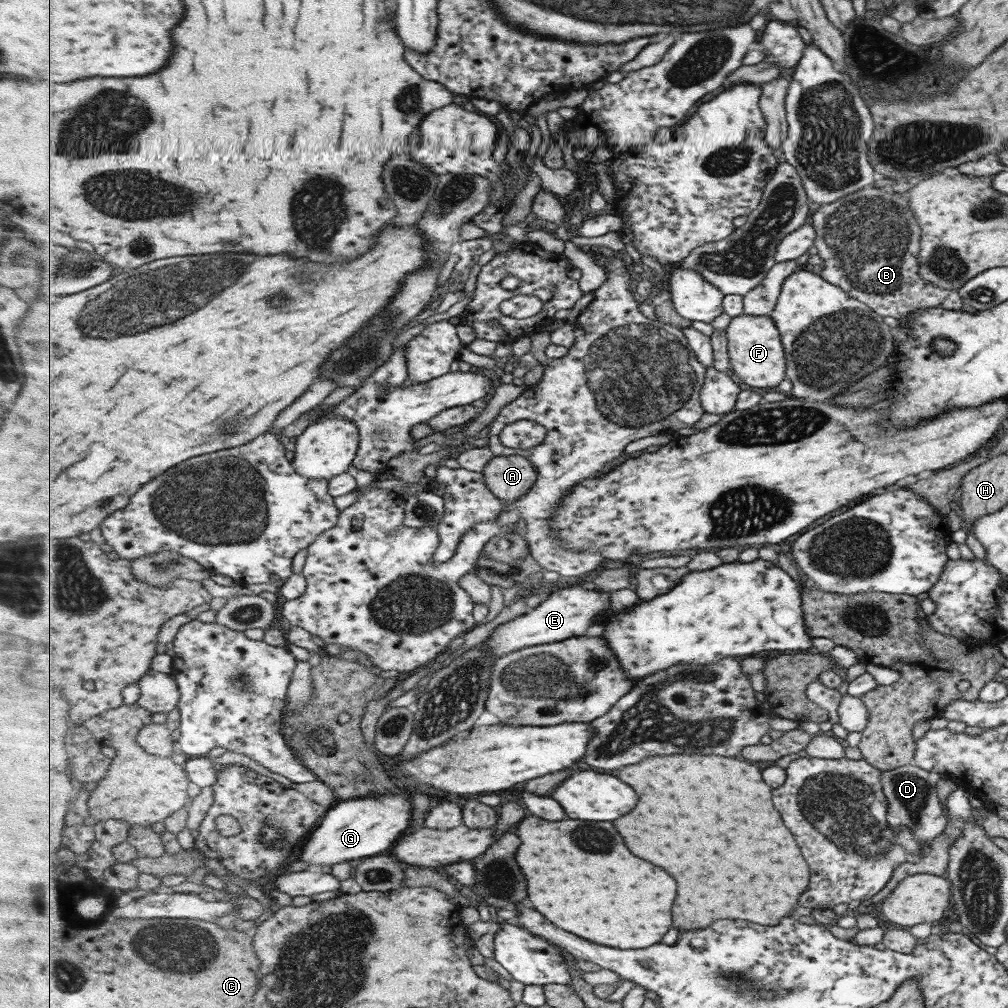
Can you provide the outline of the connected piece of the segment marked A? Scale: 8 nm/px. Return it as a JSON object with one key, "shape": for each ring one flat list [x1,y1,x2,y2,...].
{"shape":[[519,454,495,456,483,472,490,489,506,504,519,501,539,480,534,464]]}

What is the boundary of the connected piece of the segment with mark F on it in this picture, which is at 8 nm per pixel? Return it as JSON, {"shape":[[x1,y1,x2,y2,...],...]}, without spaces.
{"shape":[[771,316,735,317,725,331,729,339,730,362,734,374,752,389,775,388,787,376,786,350,782,335]]}

